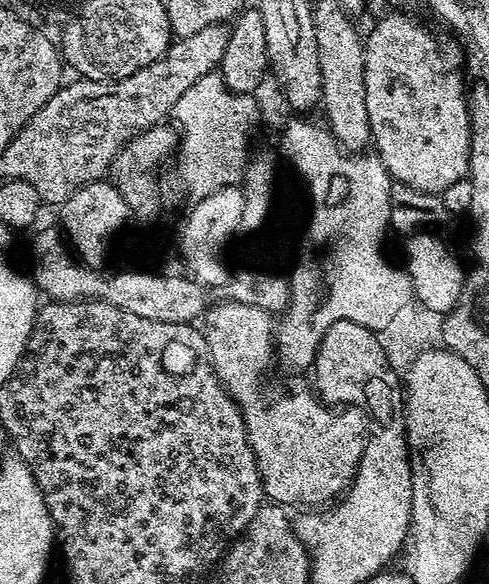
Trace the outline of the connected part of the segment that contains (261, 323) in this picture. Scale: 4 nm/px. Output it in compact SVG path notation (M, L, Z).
M233 300L225 308L216 308L211 304L203 313L204 320L203 331L209 347L209 361L213 363L213 370L221 383L229 389L230 396L241 408L249 445L257 459L257 469L266 497L282 506L325 506L336 501L353 483L357 467L361 465L361 456L367 443L366 413L352 406L330 410L312 391L293 392L290 396L277 396L272 400L265 393L265 375L269 367L275 364L275 320L259 306L243 305Z

